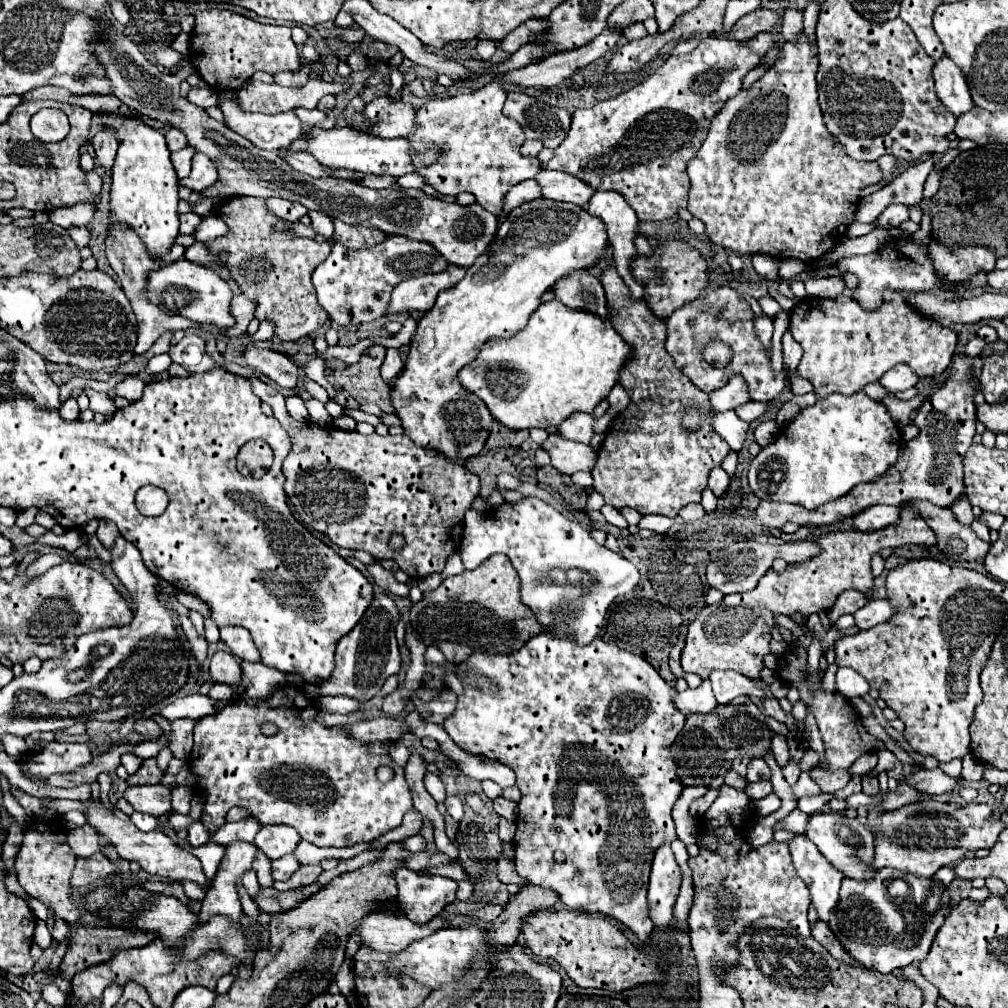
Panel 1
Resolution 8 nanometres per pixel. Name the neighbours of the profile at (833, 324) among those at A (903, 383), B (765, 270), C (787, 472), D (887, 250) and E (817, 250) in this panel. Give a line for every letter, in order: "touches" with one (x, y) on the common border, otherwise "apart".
A: touches (904, 363)
B: apart
C: touches (840, 393)
D: touches (880, 304)
E: apart

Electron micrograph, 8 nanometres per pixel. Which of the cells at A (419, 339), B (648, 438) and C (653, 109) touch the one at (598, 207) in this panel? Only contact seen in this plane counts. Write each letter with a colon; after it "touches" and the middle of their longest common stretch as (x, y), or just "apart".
A: touches (602, 221)
B: touches (625, 283)
C: touches (624, 199)

